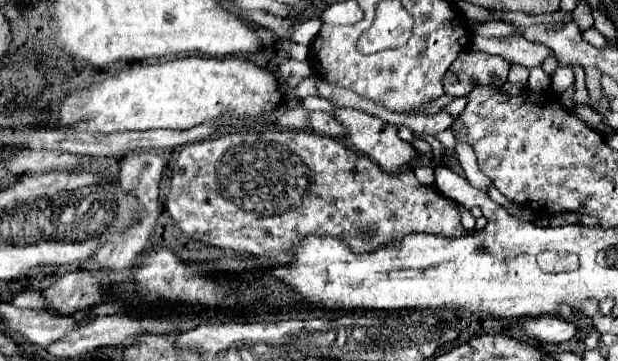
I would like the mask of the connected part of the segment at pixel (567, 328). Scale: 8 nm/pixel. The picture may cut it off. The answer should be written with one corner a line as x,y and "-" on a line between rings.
541,316
541,318
525,318
517,322
517,328
539,342
547,342
547,344
557,344
557,342
565,342
571,340
577,332
577,326
571,322
565,322
557,316

